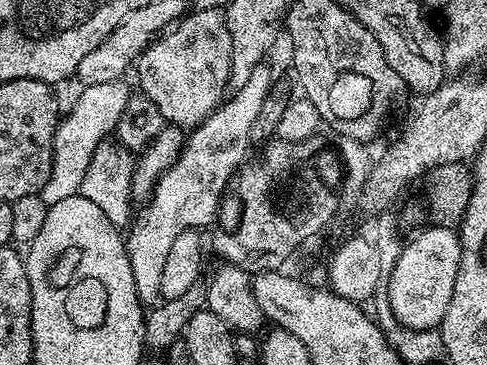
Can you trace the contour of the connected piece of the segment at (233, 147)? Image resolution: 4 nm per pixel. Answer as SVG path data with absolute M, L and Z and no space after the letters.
M260 62L254 69L254 73L250 73L250 78L246 80L246 85L242 85L242 89L231 92L227 101L221 102L211 115L207 115L197 127L191 128L190 134L184 140L184 148L180 150L180 156L153 187L144 215L138 217L136 215L127 228L126 246L130 257L130 269L134 275L134 289L145 308L151 309L161 302L162 265L166 265L166 256L170 253L170 245L174 245L178 233L205 229L204 227L210 225L212 227L217 222L216 215L219 212L220 200L229 190L241 164L249 158L250 129L254 126L254 121L262 109L262 101L266 101L266 97L274 86L272 71L267 65L267 62Z

